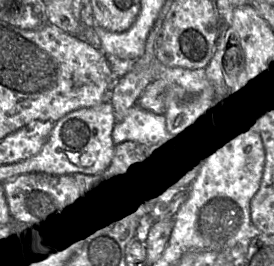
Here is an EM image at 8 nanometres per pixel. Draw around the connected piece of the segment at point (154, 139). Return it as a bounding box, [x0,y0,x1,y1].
[112,105,172,146]

